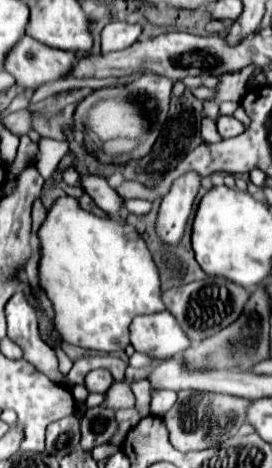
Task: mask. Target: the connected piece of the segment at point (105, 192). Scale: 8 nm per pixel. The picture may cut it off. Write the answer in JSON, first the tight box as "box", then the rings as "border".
{"box":[79,175,123,217],"border":[[[81,175],[79,185],[97,203],[97,207],[101,207],[105,213],[109,213],[109,217],[115,217],[115,213],[121,209],[123,199],[107,185],[107,181],[103,177]]]}

